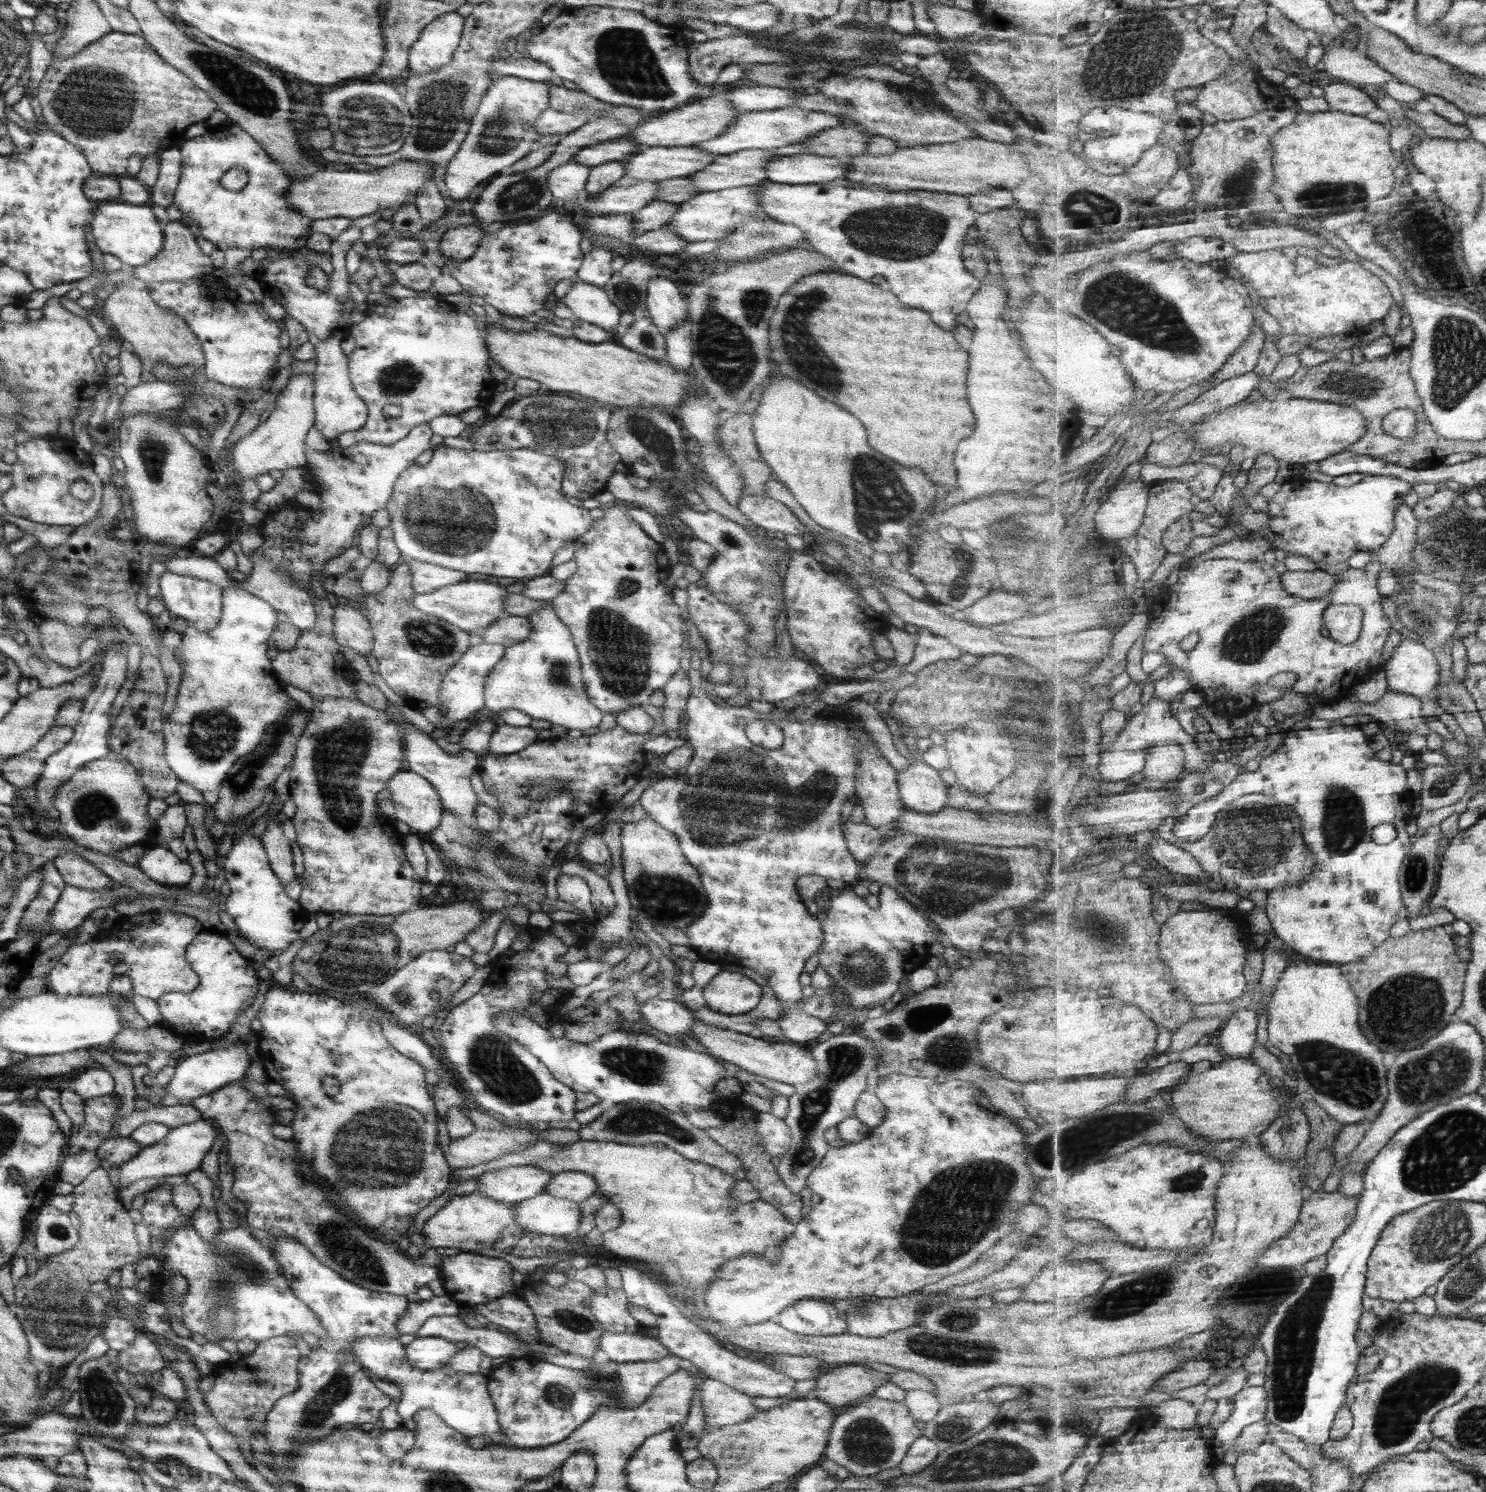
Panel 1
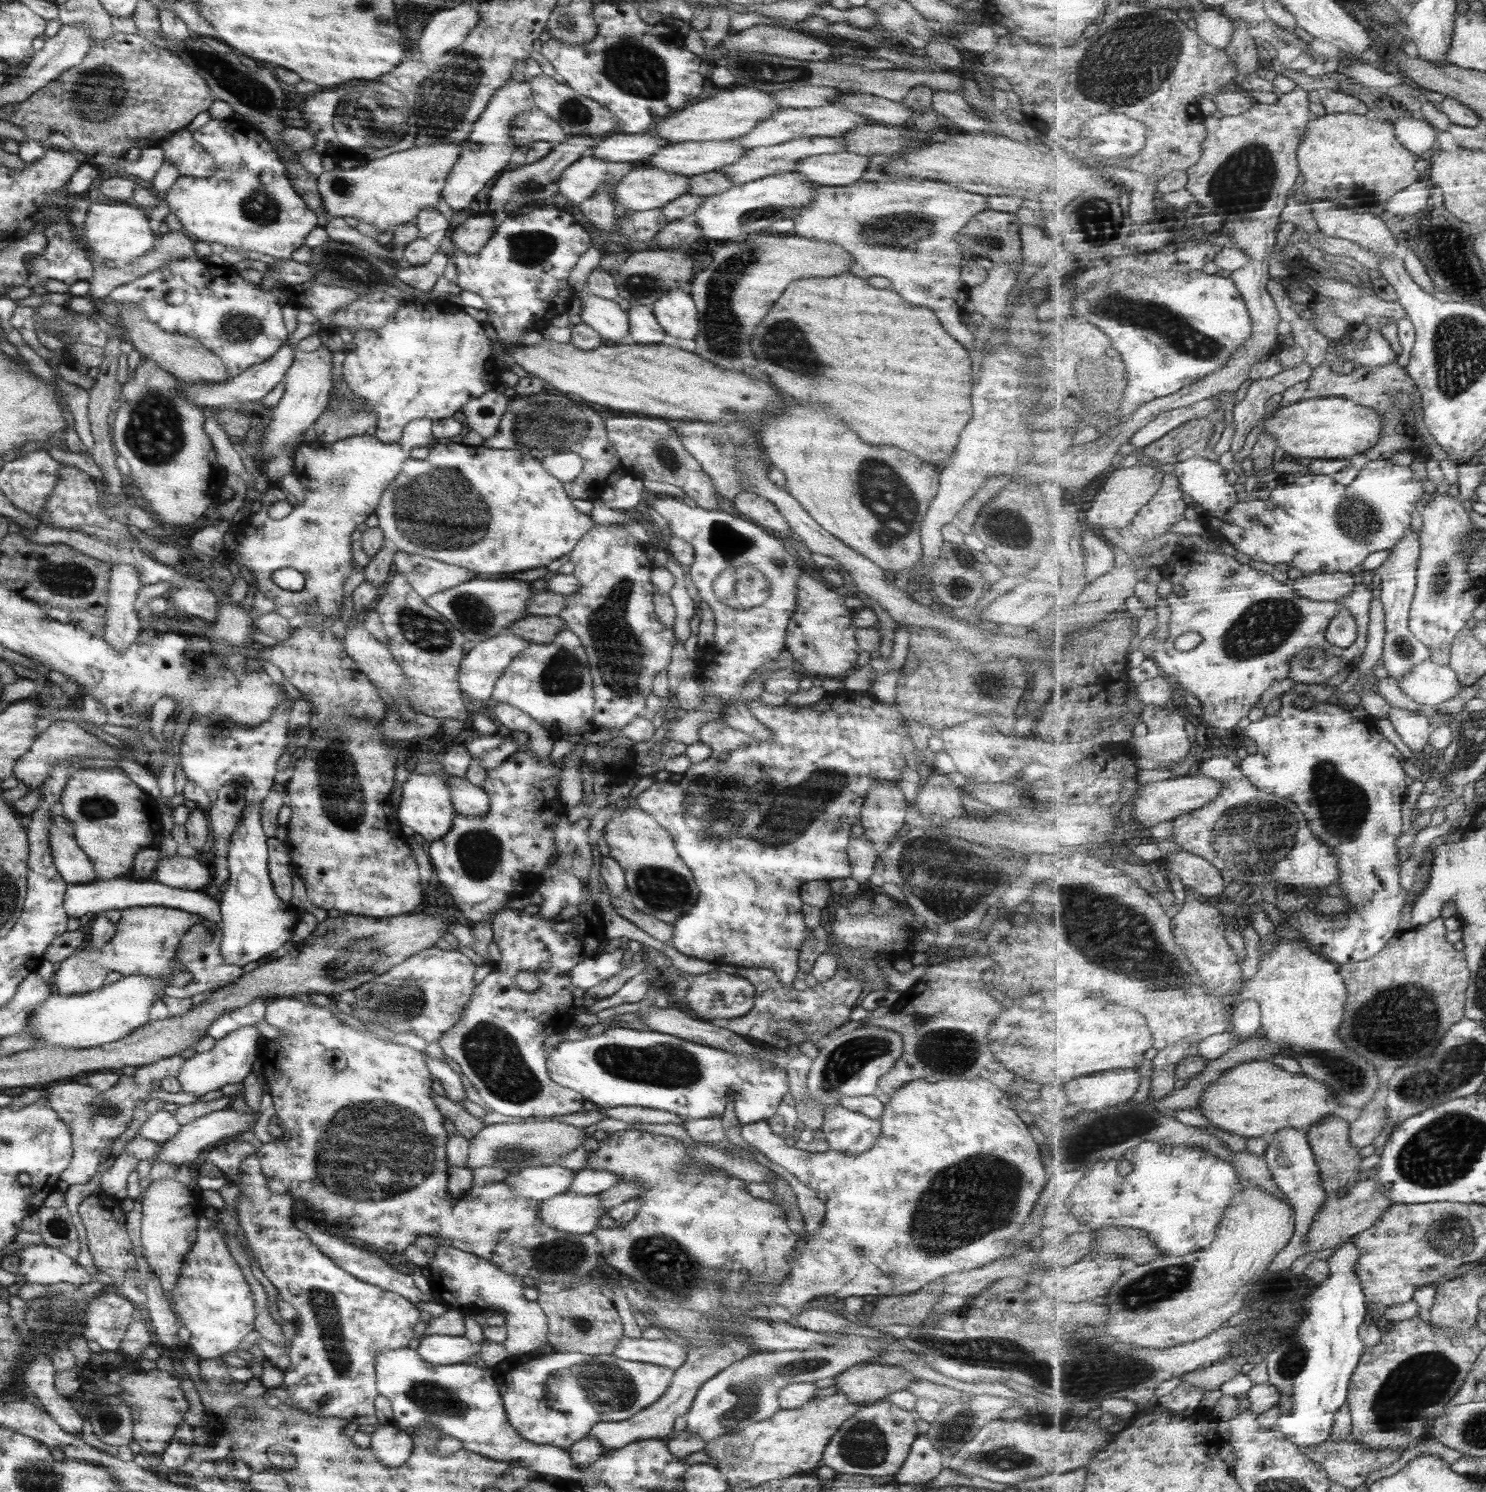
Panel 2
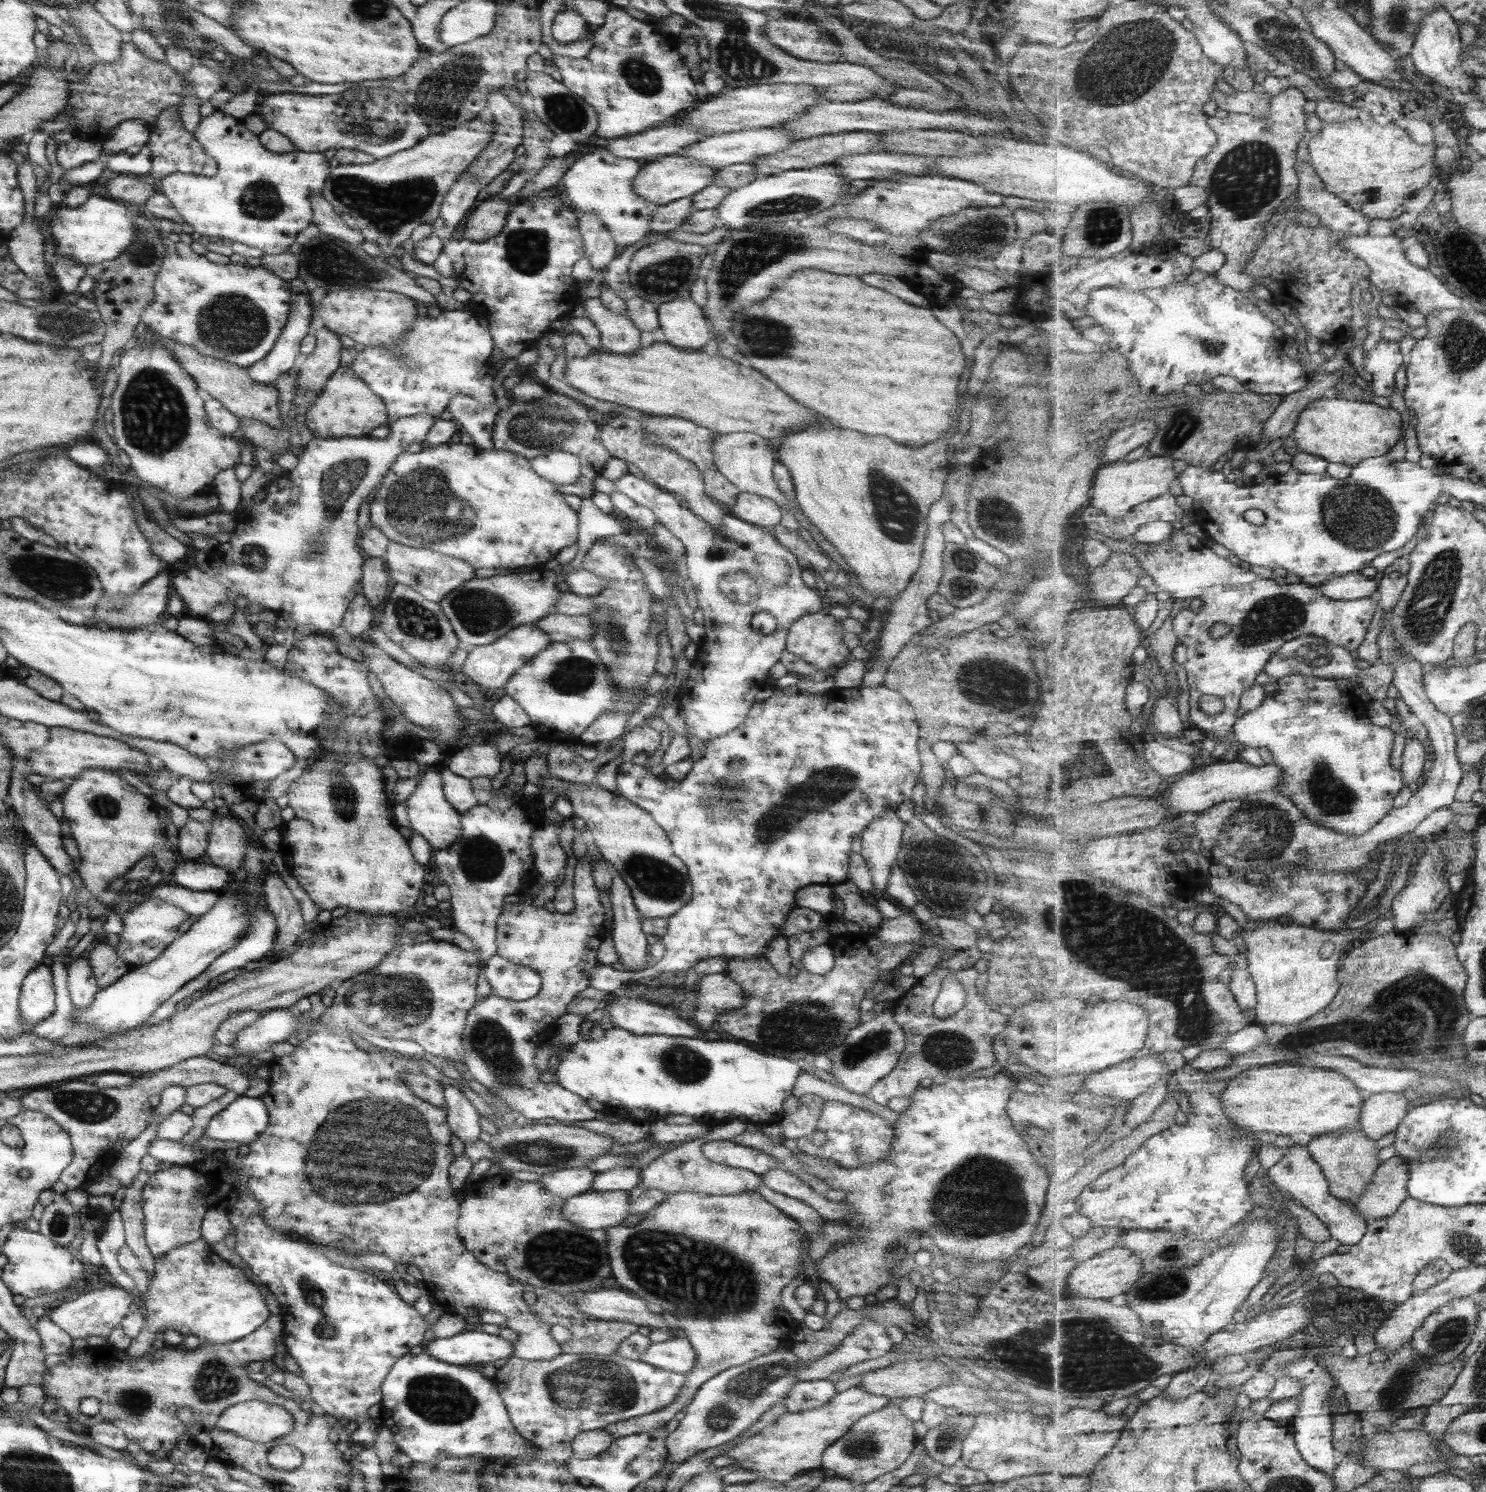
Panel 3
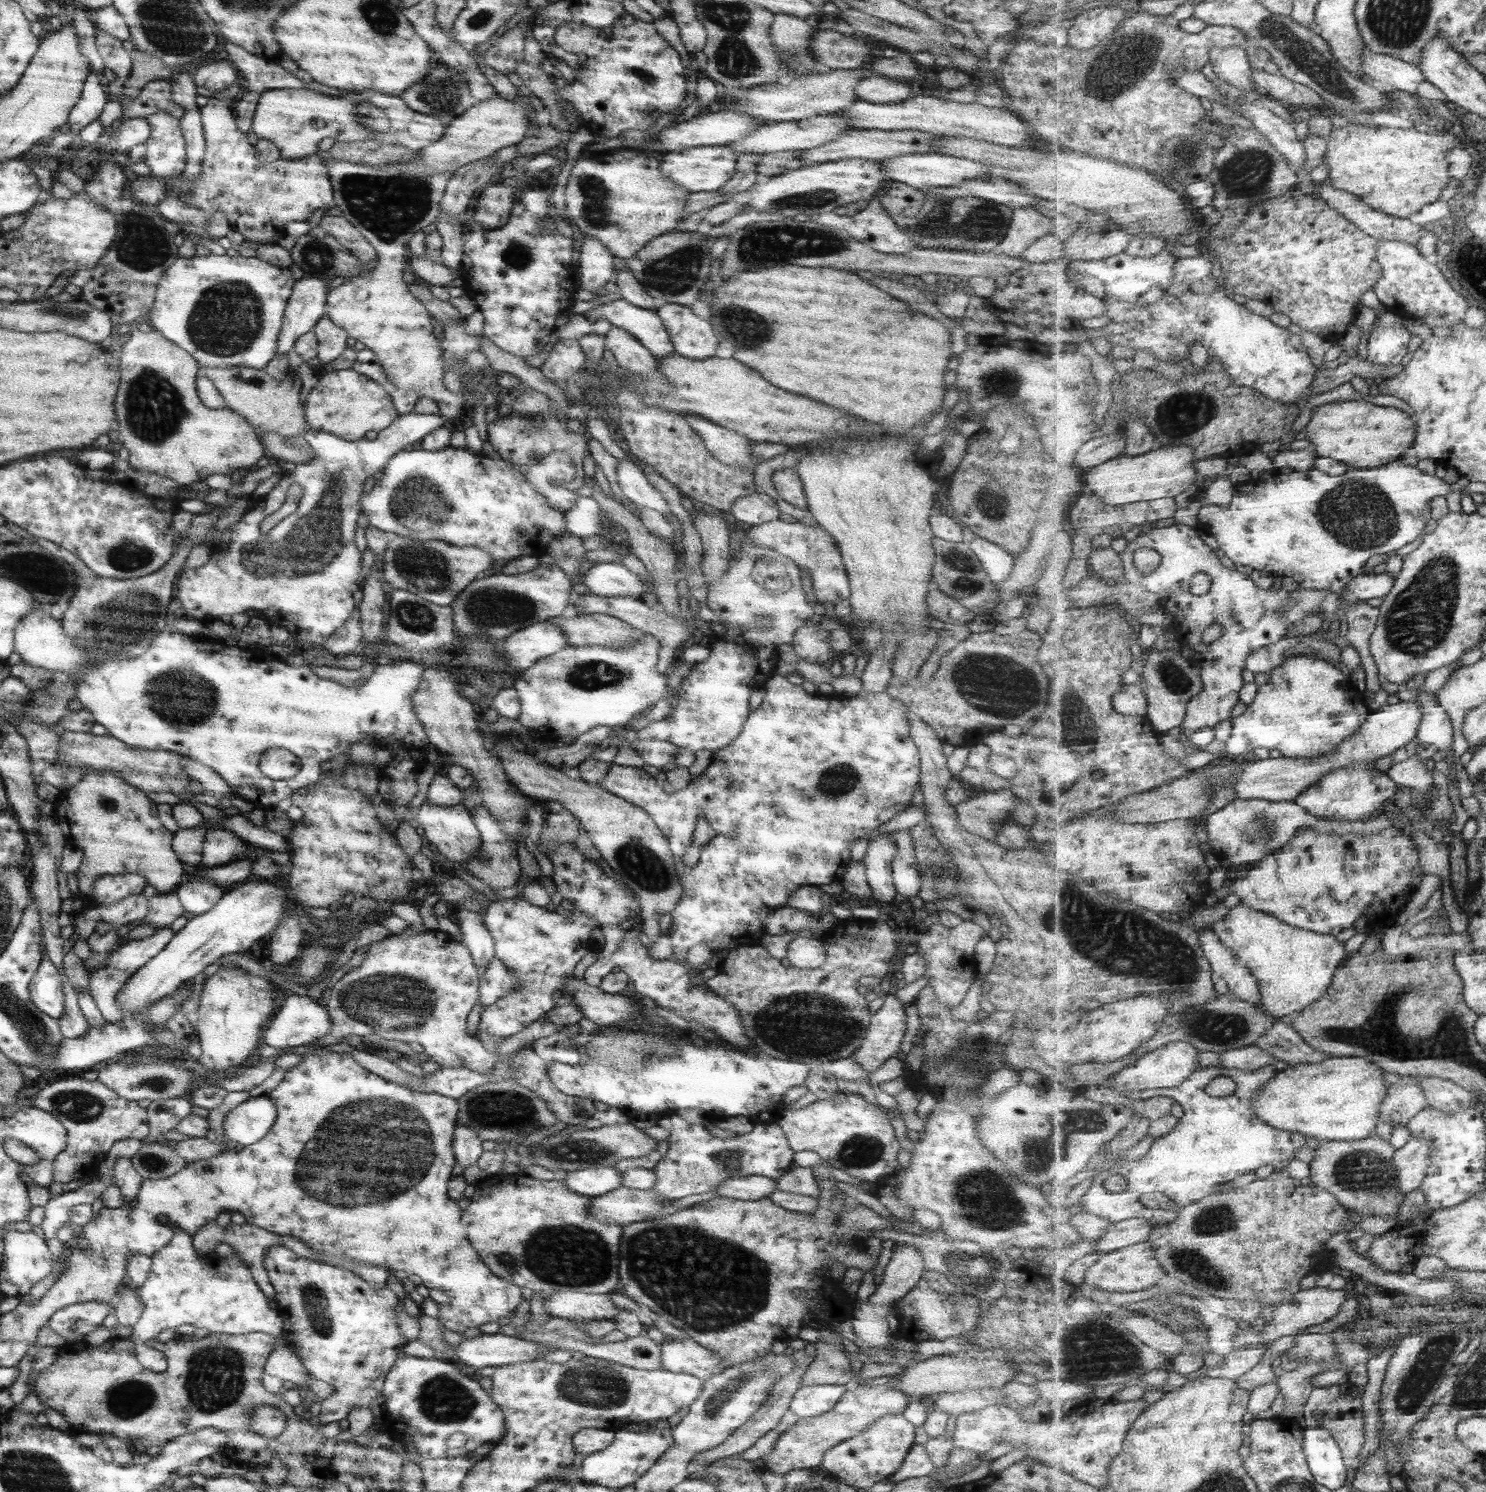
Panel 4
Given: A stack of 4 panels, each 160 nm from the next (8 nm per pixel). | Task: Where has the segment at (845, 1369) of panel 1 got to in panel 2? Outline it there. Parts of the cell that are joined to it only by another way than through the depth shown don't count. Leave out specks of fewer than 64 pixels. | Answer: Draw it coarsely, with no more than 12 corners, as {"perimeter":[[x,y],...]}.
{"perimeter":[[873,1360],[837,1374],[851,1402],[869,1404],[906,1390],[901,1367]]}

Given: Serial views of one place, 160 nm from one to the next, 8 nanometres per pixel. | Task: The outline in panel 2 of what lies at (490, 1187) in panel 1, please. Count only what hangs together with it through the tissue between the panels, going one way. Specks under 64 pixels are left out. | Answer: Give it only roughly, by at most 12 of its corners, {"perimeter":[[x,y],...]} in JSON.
{"perimeter":[[528,1167],[503,1184],[515,1195],[541,1201],[568,1193],[573,1171]]}

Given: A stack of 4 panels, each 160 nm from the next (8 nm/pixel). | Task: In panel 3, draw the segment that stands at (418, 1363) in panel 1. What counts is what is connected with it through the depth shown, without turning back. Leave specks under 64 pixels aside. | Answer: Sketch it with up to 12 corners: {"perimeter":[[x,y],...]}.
{"perimeter":[[482,1330],[428,1336],[427,1354],[453,1366],[507,1360],[512,1343]]}

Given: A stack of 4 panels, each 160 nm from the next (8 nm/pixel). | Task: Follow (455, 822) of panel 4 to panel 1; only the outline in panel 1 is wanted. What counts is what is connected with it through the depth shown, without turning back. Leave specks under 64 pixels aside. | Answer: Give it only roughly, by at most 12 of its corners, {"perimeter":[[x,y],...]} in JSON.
{"perimeter":[[402,769],[384,788],[395,821],[427,834],[445,811],[430,782]]}

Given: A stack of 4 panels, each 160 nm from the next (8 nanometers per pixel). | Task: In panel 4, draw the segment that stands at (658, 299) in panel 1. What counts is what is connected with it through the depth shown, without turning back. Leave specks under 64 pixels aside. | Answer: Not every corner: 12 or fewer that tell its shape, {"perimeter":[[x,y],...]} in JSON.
{"perimeter":[[689,306],[655,309],[675,353],[703,360],[721,340]]}

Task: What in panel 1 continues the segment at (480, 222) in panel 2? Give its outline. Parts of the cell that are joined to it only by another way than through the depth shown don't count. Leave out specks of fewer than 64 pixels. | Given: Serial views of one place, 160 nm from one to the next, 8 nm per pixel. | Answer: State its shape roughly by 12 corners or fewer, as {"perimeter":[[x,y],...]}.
{"perimeter":[[459,226],[439,241],[441,256],[451,262],[470,258],[484,229]]}

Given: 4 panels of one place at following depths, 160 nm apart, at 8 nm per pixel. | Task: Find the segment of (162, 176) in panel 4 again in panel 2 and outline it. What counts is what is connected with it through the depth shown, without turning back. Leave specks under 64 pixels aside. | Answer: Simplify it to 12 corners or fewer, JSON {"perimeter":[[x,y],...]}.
{"perimeter":[[186,128],[157,146],[181,176],[205,178],[215,161]]}

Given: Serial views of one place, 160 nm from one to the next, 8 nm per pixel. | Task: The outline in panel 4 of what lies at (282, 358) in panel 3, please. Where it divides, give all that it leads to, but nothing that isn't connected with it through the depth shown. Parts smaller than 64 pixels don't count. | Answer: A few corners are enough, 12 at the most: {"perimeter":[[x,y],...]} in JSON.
{"perimeter":[[294,281],[282,314],[277,354],[324,315],[328,283]]}

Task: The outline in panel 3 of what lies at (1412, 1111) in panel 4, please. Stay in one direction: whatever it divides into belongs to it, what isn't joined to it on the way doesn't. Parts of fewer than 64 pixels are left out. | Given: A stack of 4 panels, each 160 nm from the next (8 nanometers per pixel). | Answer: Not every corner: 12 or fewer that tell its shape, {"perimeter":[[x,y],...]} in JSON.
{"perimeter":[[1402,1092],[1368,1095],[1358,1129],[1376,1141],[1396,1132],[1412,1105]]}

